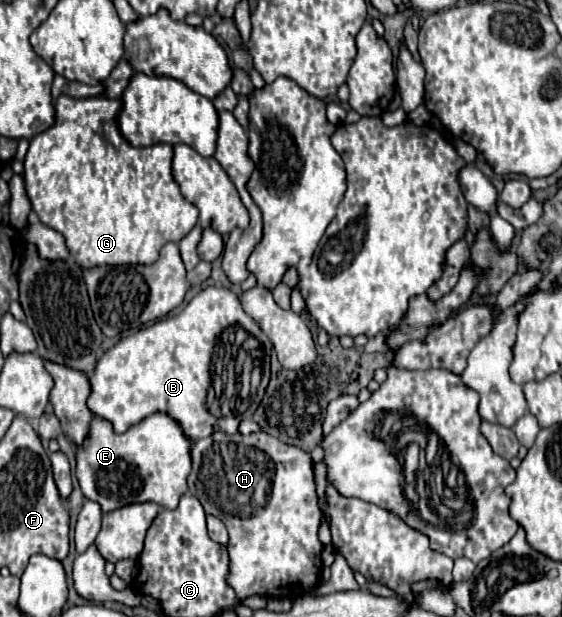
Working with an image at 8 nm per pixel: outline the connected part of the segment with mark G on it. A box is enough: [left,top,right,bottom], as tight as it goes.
[24,95,198,267]

